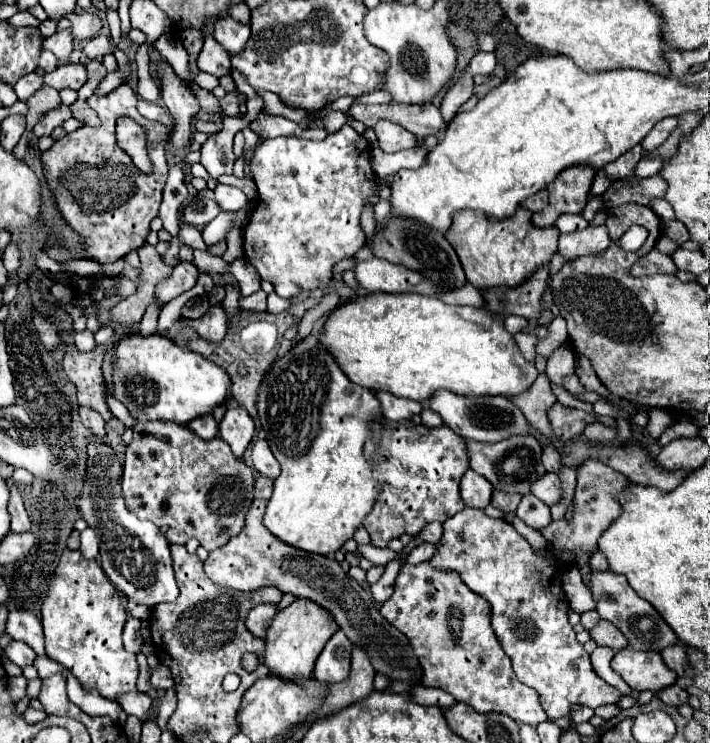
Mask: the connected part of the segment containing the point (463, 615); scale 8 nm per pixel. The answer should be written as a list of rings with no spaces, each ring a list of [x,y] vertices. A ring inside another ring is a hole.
[[[423,561],[419,565],[405,565],[395,581],[395,591],[387,599],[387,603],[381,605],[381,615],[395,625],[401,633],[405,633],[411,639],[411,645],[415,647],[415,653],[419,657],[419,663],[423,667],[423,685],[425,687],[439,687],[447,693],[451,693],[457,701],[469,703],[479,713],[503,713],[515,719],[517,723],[529,723],[539,725],[545,721],[545,711],[541,707],[537,691],[523,685],[513,667],[509,657],[503,653],[493,629],[491,629],[491,607],[489,603],[475,595],[453,571],[441,571],[435,569],[429,561]]]

